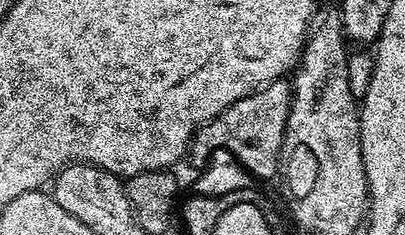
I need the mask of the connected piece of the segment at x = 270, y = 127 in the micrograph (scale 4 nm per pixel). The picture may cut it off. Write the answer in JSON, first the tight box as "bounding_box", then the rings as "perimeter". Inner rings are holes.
{"bounding_box":[189,78,291,180],"perimeter":[[[286,78],[273,81],[249,97],[229,105],[215,119],[195,132],[189,148],[190,158],[203,165],[217,150],[227,150],[251,172],[256,180],[271,179],[280,174],[283,138],[287,128],[287,118],[291,112],[291,85]]]}

